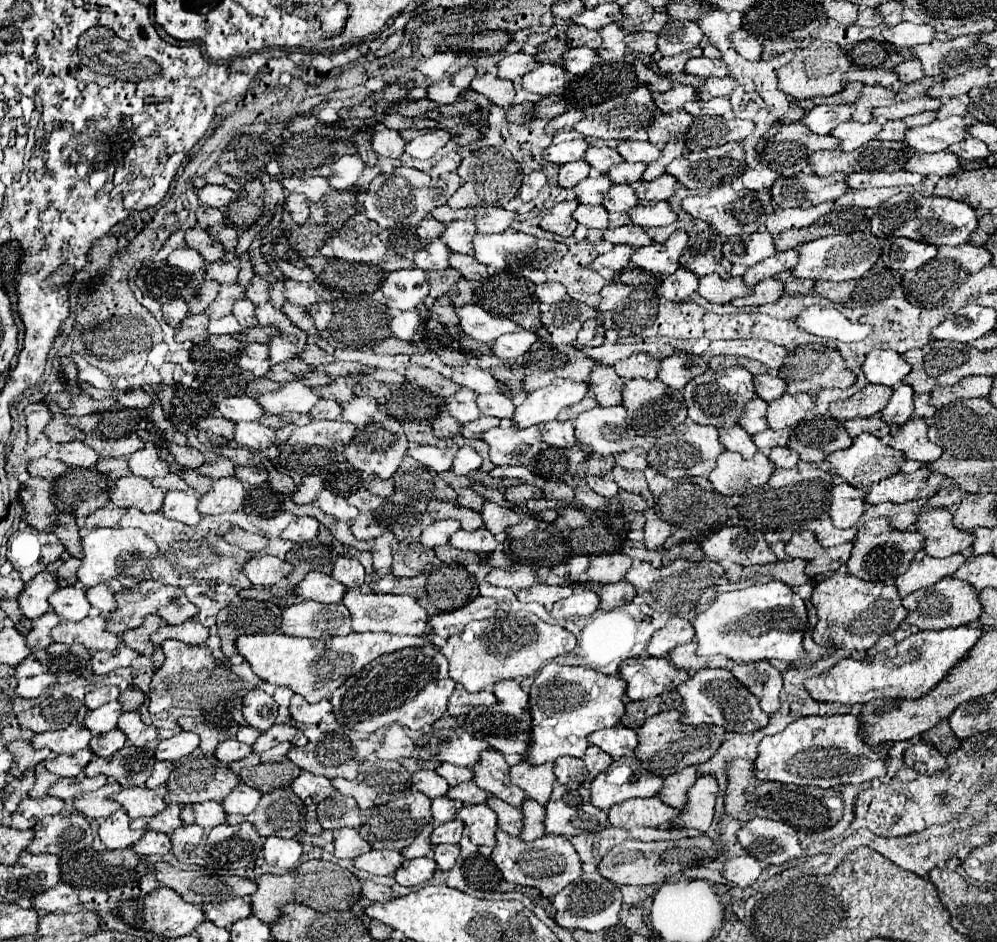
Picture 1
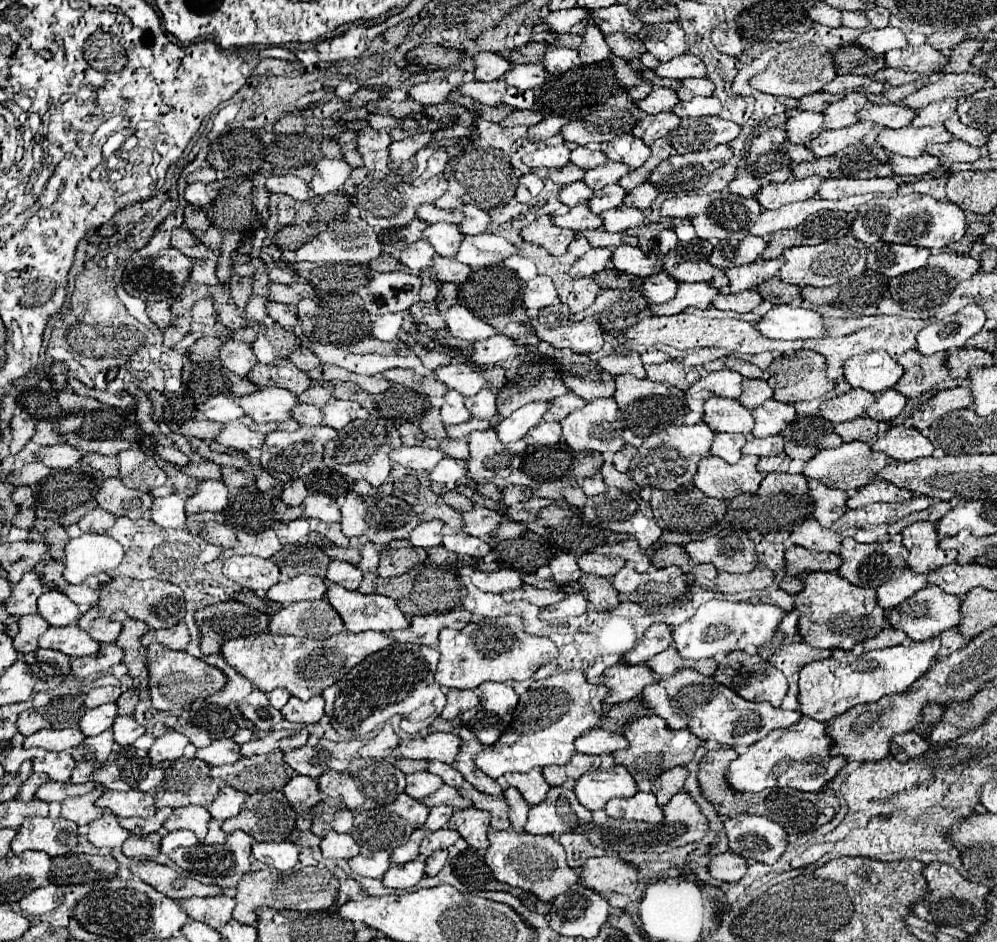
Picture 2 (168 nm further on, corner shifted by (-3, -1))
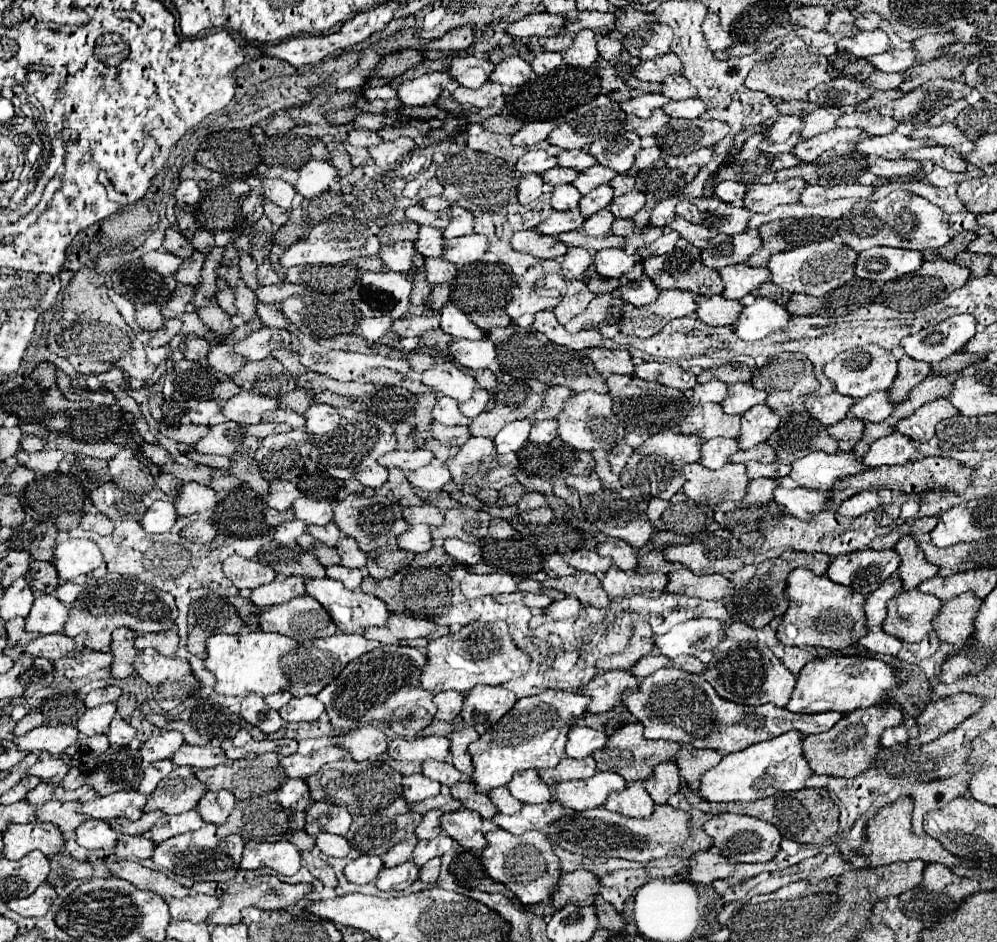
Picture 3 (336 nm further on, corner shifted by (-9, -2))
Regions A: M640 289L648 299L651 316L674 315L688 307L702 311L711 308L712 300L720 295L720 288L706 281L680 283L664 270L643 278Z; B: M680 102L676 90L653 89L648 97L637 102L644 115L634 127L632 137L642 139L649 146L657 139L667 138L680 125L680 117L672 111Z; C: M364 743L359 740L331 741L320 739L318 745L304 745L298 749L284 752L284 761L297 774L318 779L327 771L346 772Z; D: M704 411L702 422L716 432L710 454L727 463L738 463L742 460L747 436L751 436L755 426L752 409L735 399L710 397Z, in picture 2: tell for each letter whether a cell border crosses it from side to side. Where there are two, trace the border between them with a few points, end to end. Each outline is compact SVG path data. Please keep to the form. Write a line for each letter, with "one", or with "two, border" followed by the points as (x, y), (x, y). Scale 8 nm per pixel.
A: two, border (680, 283), (672, 299), (650, 305)
B: two, border (671, 111), (657, 113), (644, 115)
C: one
D: two, border (716, 432), (737, 432), (746, 436)

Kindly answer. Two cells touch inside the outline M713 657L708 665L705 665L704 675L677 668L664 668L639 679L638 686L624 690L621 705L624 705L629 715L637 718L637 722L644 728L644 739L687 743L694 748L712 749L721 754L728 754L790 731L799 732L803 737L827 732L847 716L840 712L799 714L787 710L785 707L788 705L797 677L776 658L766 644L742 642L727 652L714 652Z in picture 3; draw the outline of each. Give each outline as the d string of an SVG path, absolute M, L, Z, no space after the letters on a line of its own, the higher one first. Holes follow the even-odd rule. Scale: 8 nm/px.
M742 642L736 648L730 648L727 652L714 652L714 658L705 665L703 677L711 684L719 698L743 705L762 705L772 703L779 708L785 708L788 705L792 690L796 684L797 677L790 672L772 650L766 644L761 642Z
M677 668L660 669L639 679L638 686L624 690L621 705L624 705L629 715L637 718L637 722L644 728L644 739L687 743L694 748L712 749L721 754L739 752L752 744L790 731L799 732L803 737L827 732L847 716L840 712L799 714L772 703L736 704L719 698L703 675Z

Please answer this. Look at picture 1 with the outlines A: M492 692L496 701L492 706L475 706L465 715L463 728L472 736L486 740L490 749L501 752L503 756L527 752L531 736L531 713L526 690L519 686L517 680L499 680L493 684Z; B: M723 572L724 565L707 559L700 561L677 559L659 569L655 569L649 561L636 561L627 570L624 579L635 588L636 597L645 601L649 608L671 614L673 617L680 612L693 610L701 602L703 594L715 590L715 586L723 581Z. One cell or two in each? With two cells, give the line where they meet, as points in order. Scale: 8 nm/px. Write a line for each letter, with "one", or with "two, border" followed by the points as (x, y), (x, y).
A: one
B: one

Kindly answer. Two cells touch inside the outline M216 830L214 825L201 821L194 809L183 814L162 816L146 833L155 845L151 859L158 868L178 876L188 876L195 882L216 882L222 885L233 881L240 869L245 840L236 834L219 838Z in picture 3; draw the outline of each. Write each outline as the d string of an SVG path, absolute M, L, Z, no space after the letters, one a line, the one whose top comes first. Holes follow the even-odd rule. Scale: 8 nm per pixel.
M194 809L187 810L183 814L162 816L147 831L146 836L154 845L157 845L164 840L168 840L168 838L179 836L179 834L196 831L201 826L204 826L204 822L201 821L198 813Z
M204 823L196 831L168 838L155 845L151 859L158 868L169 870L178 876L188 876L195 882L216 882L222 885L233 881L240 869L245 840L236 834L219 838L216 830L214 825Z

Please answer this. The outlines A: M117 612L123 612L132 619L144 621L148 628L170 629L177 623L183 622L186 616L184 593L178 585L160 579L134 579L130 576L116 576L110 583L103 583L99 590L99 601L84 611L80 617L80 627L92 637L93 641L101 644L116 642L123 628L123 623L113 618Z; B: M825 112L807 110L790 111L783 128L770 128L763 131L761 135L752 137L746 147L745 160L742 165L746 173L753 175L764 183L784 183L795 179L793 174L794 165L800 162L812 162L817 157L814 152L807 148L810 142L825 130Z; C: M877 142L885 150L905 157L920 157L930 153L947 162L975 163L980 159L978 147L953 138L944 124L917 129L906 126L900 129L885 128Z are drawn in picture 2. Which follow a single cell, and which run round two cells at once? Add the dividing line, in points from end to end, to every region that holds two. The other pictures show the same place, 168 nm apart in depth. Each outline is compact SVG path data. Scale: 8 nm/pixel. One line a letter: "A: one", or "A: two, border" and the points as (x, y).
A: one
B: two, border (783, 128), (787, 133), (787, 137), (792, 142), (806, 145)
C: two, border (953, 139), (934, 143), (925, 150), (926, 152)

